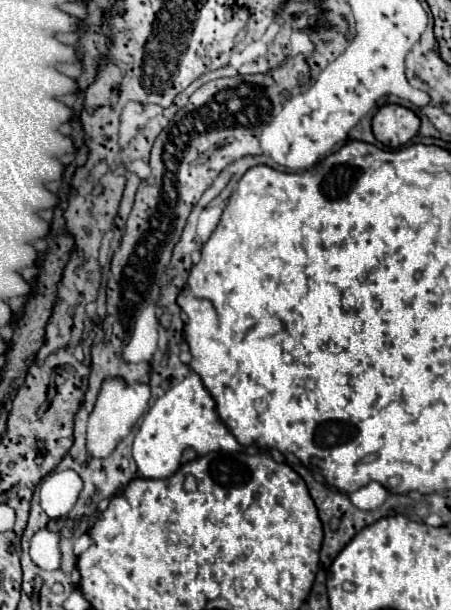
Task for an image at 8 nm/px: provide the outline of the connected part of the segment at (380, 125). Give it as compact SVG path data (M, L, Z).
M383 105L373 117L373 135L389 149L399 149L419 131L419 117L401 105Z

